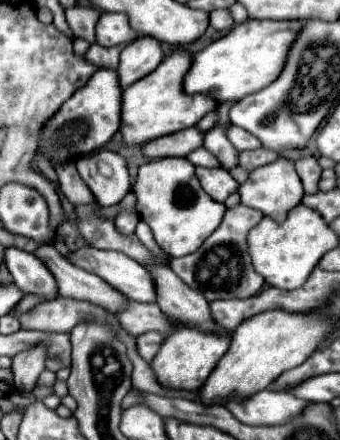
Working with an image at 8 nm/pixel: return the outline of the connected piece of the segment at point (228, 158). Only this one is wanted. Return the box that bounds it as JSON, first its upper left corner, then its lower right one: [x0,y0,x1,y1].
[204,123,238,169]

